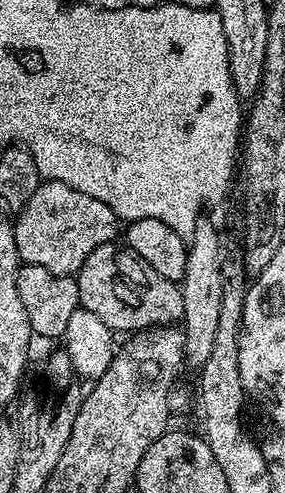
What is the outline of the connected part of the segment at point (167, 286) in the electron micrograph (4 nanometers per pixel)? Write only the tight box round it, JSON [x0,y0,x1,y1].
[76,243,184,334]

